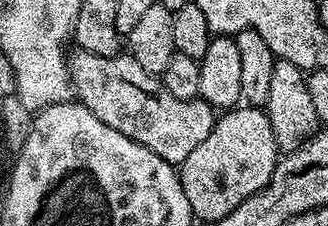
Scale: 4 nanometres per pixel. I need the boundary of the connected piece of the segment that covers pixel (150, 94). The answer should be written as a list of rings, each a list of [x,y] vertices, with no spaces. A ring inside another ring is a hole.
[[[75,48],[68,57],[70,84],[77,100],[100,123],[108,123],[112,131],[128,135],[136,143],[148,147],[169,165],[181,166],[195,147],[208,139],[216,120],[216,110],[201,99],[176,99],[155,74],[144,71],[129,55],[105,57]]]

